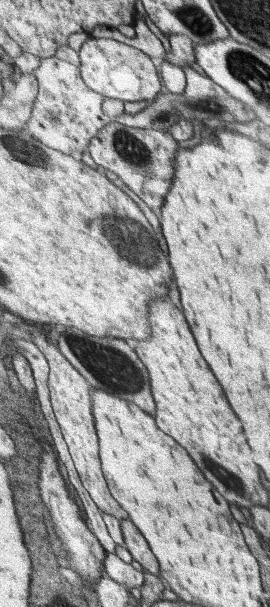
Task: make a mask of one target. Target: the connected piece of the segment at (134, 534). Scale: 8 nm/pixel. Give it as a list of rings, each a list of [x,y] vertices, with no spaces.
[[[122,520],[122,528],[126,539],[126,548],[131,554],[132,558],[136,560],[145,571],[152,574],[161,574],[160,562],[154,556],[150,544],[146,542],[146,538],[140,534],[140,530],[134,526],[132,520]]]

